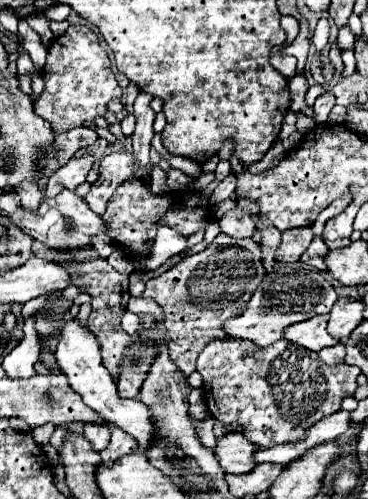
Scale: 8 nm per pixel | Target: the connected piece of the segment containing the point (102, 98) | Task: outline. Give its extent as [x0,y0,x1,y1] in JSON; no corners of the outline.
[35,26,123,132]

